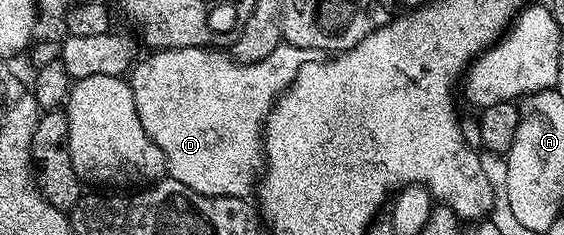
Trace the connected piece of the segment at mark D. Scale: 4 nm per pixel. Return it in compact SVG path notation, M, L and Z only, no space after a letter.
M282 44L275 48L275 52L271 52L271 56L267 56L263 60L258 62L238 62L230 57L228 53L225 53L226 55L220 54L217 50L209 49L208 45L203 45L175 48L174 50L152 51L148 55L150 58L145 58L142 62L140 59L132 67L131 75L133 74L133 78L130 77L128 79L128 84L133 90L135 112L139 112L139 124L143 124L143 132L147 132L147 136L151 136L151 140L155 140L155 144L163 152L168 177L187 184L187 188L191 188L208 198L245 198L254 193L255 179L263 166L263 123L269 117L269 112L272 110L274 102L285 93L286 86L291 85L295 80L299 68L307 60L307 54L306 51L300 50L297 46Z

